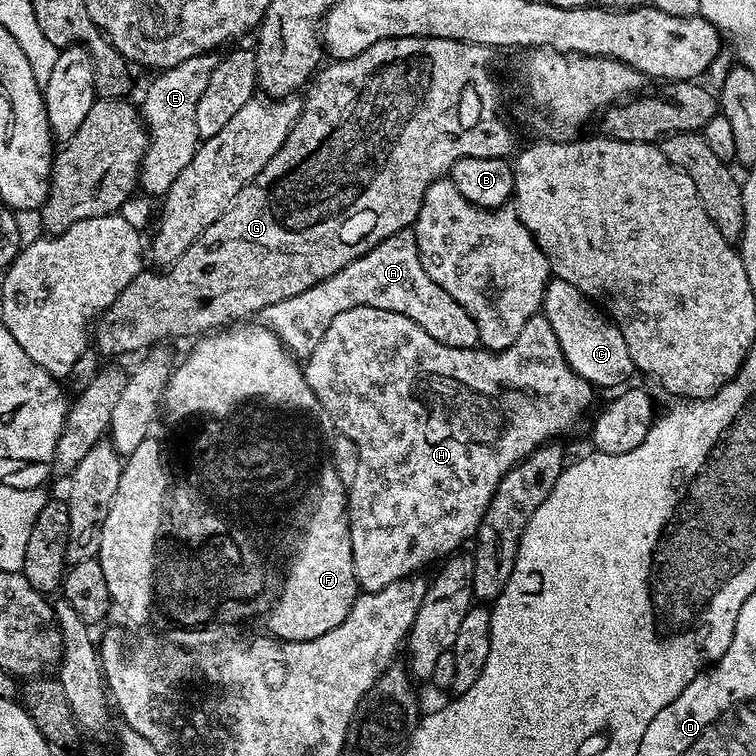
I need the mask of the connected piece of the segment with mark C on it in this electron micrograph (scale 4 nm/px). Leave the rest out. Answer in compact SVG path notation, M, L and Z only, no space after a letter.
M549 279L541 304L568 365L593 387L621 387L635 373L629 347L616 324L599 307L565 279Z

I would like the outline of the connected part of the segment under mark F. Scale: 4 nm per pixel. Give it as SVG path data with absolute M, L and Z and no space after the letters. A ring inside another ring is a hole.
M324 471L324 494L299 551L296 572L288 585L279 589L268 616L268 628L278 640L306 642L334 630L350 614L358 585L350 550L348 529L348 493L342 479L333 471Z

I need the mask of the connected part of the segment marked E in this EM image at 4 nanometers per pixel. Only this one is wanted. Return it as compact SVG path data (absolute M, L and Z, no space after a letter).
M212 54L186 58L186 62L178 62L178 66L163 69L157 75L160 77L144 92L142 119L148 129L149 141L144 160L140 164L138 184L149 197L163 197L170 186L174 186L174 178L178 178L178 174L186 170L190 158L194 158L201 143L194 114L198 114L198 98L202 98L202 90L206 90L206 82L210 82L210 74L216 62L217 57Z

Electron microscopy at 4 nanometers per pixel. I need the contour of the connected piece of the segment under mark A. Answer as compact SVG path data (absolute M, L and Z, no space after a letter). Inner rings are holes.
M408 230L386 238L378 246L374 246L374 250L359 256L330 278L310 286L310 290L294 294L294 298L286 298L274 306L266 306L262 313L262 323L284 343L284 347L293 356L307 358L314 346L318 346L322 334L326 334L329 322L342 314L342 310L354 310L354 306L374 306L378 310L394 310L394 314L406 314L406 318L418 322L418 326L422 326L422 330L426 330L430 338L451 348L474 348L478 344L474 318L470 318L470 314L466 314L466 310L458 306L458 302L450 298L450 294L446 294L446 290L442 290L442 286L438 286L438 282L434 282L430 274L426 274L420 261L420 253L416 250L416 237Z

